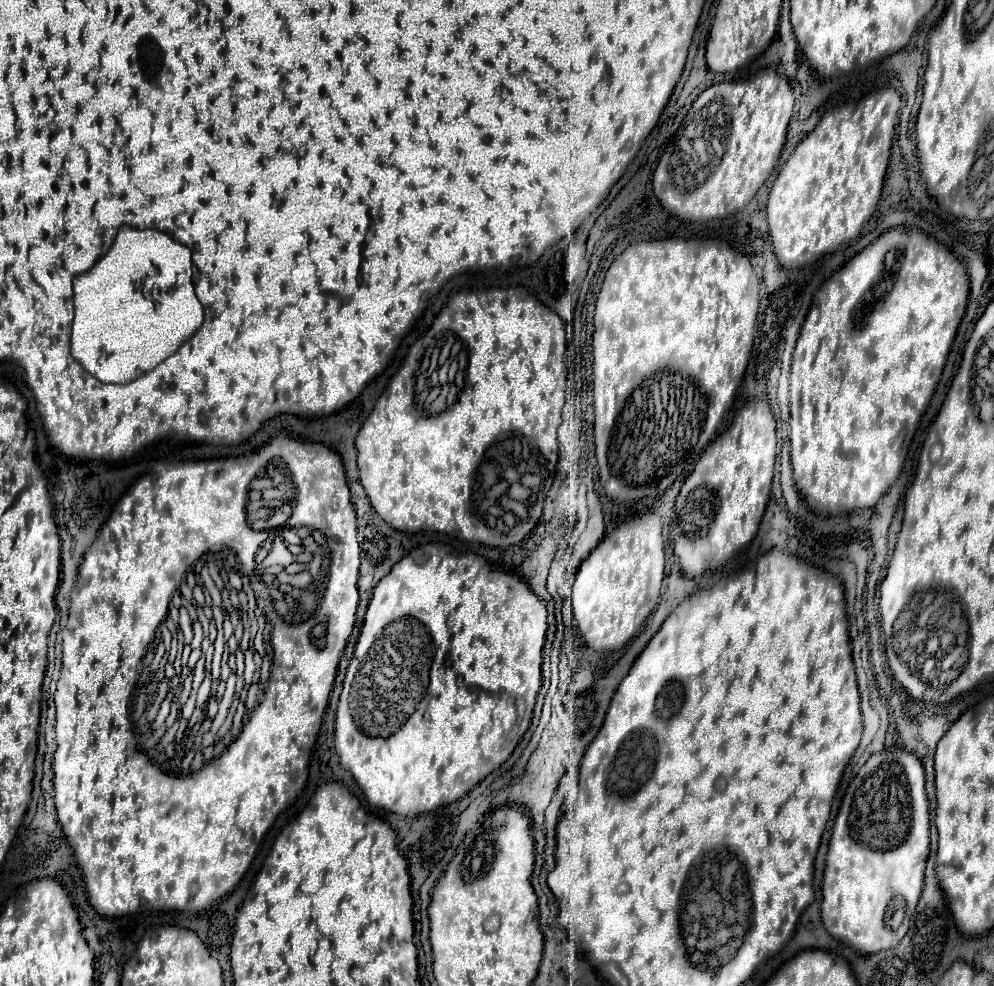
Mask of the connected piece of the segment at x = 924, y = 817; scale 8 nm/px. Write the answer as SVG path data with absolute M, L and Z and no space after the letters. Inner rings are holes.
M881 750L849 784L833 824L823 876L825 930L861 954L895 948L909 930L929 856L929 802L921 760L907 750Z

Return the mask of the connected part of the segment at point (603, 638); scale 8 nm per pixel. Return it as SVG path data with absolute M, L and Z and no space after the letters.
M655 512L631 518L607 534L583 560L573 580L573 614L585 644L593 650L619 650L635 638L659 602L663 570L663 524Z

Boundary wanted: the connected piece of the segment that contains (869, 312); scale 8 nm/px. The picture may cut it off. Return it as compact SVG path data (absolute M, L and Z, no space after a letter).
M891 228L885 234L881 234L873 244L863 248L857 256L853 256L843 268L833 272L821 288L815 292L811 300L811 308L807 312L805 324L799 332L797 346L793 352L793 364L791 364L791 464L793 464L793 476L797 482L799 492L805 496L811 510L821 514L841 514L841 512L853 512L875 506L875 502L887 492L887 488L899 478L901 466L905 462L905 450L913 440L913 434L919 426L919 420L929 406L929 400L935 392L935 386L941 378L951 342L955 338L957 326L965 314L969 298L969 276L965 264L941 242L935 238L913 230L913 228Z

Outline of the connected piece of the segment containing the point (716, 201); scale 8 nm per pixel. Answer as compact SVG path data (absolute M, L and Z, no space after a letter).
M771 68L761 70L749 80L721 82L703 90L693 106L689 108L685 120L663 152L655 174L653 192L661 206L683 220L713 220L725 218L741 210L763 186L773 168L779 162L781 148L785 144L787 126L793 114L793 90L781 74Z

